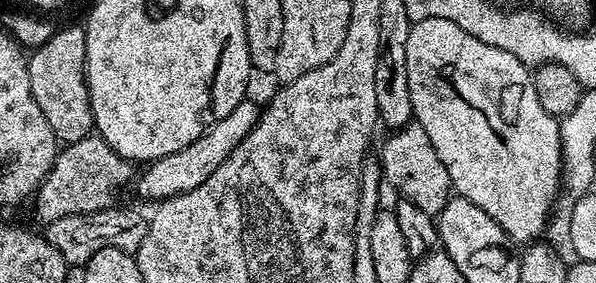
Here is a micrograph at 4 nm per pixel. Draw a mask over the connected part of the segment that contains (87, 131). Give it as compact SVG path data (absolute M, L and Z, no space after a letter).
M82 26L67 27L56 30L45 45L34 48L27 60L29 69L29 85L33 89L33 97L37 105L41 105L41 113L45 113L45 121L49 121L49 129L53 129L56 140L60 144L76 143L92 134L95 118L91 108L91 98L87 88L87 32Z

